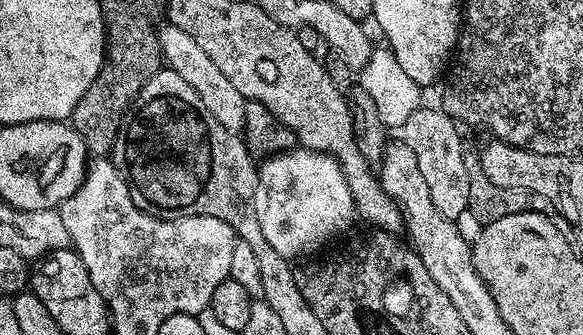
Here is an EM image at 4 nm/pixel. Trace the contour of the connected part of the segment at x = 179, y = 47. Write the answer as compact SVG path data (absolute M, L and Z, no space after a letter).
M168 21L157 27L157 40L164 66L179 73L179 77L183 77L183 81L187 81L187 85L191 85L191 89L199 93L199 101L207 105L211 117L215 117L215 121L223 124L228 131L244 132L247 100L243 93L239 93L239 89L235 89L235 85L231 85L231 81L227 81L224 73L215 66L215 61L207 57L207 52L184 29L179 29L179 25Z

